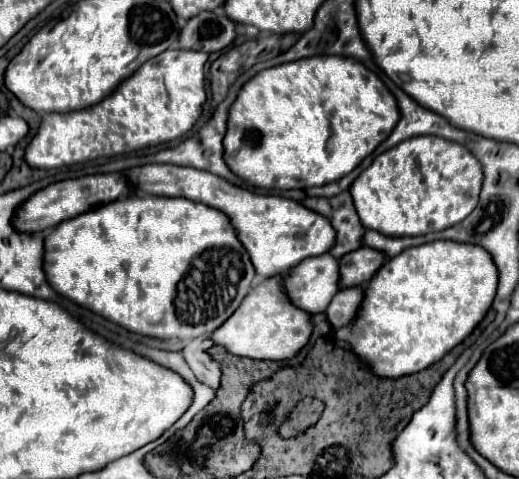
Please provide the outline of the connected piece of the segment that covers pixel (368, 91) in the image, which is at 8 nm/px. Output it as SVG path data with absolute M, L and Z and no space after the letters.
M319 55L319 57L297 59L293 63L283 63L279 67L265 69L265 71L257 73L249 83L243 85L237 101L233 103L233 107L229 111L229 129L227 129L227 137L223 139L225 159L229 159L227 165L231 171L235 171L239 177L247 179L255 187L263 187L263 189L309 189L309 187L337 181L337 179L345 177L347 173L351 173L367 155L371 155L377 149L379 143L383 143L391 135L399 117L401 117L401 113L399 113L399 105L397 105L395 95L385 87L383 79L379 77L377 71L369 71L357 59L341 57L341 55Z

